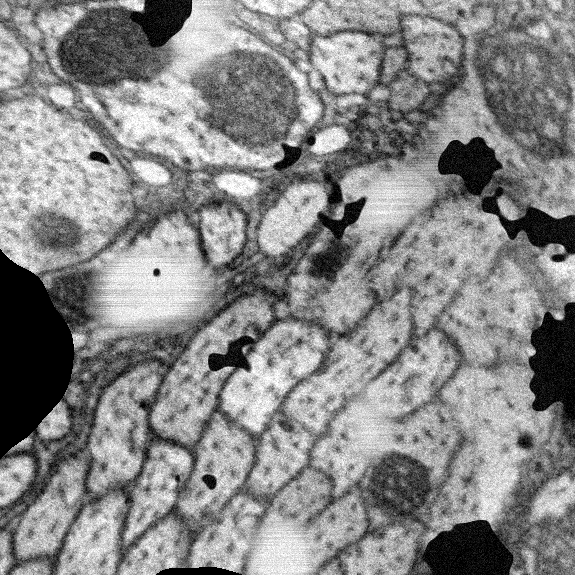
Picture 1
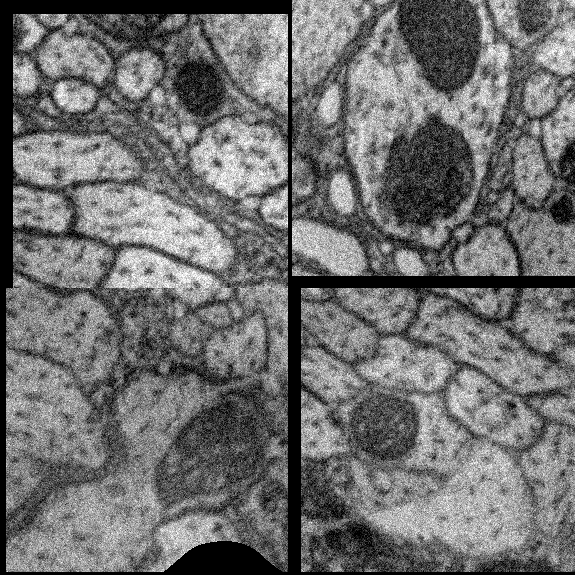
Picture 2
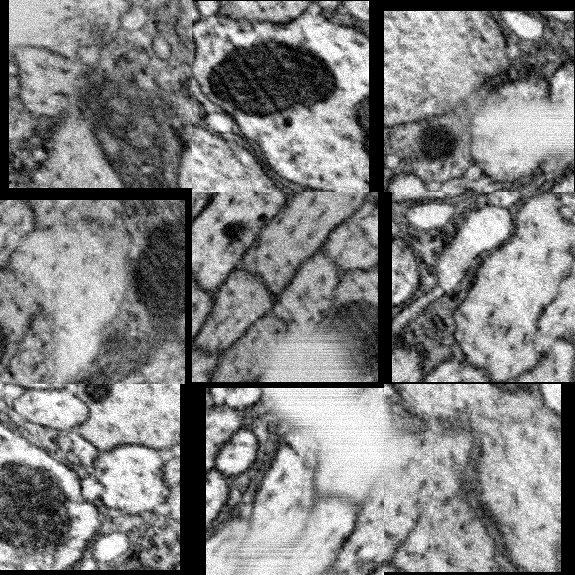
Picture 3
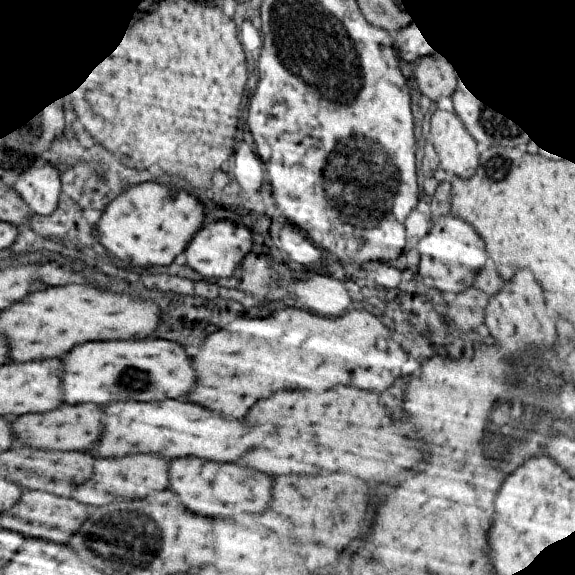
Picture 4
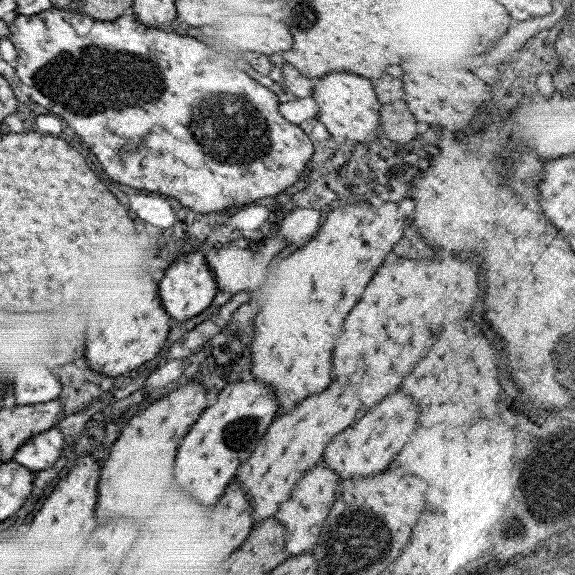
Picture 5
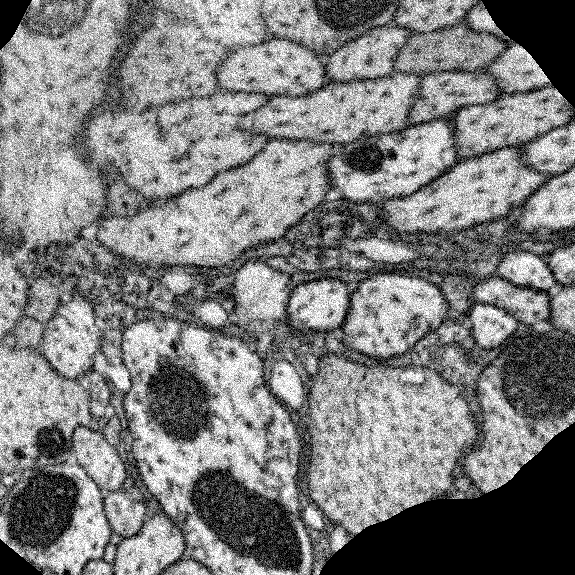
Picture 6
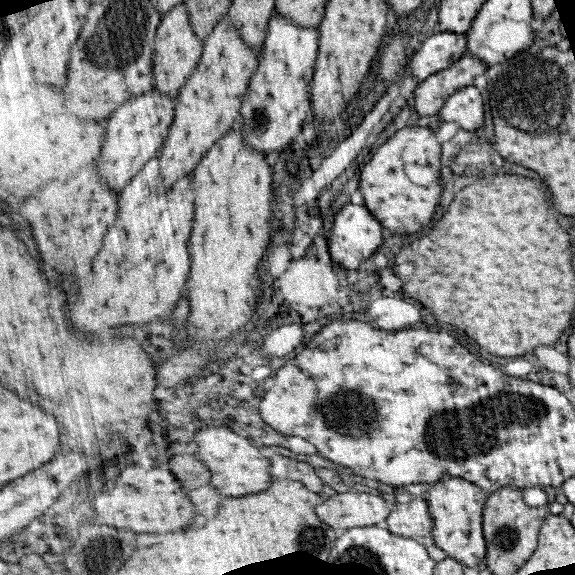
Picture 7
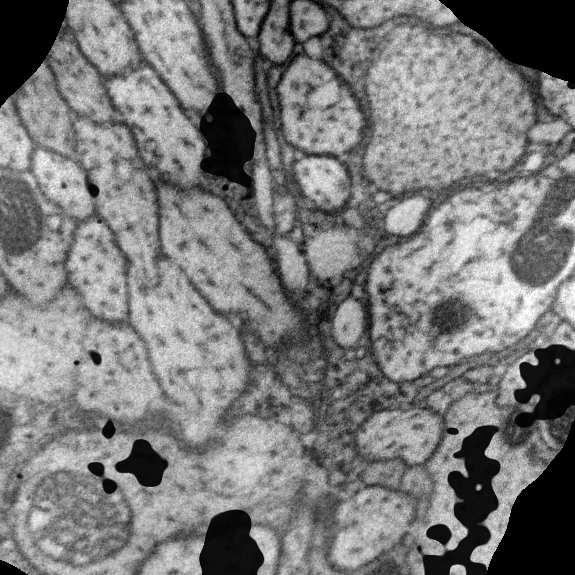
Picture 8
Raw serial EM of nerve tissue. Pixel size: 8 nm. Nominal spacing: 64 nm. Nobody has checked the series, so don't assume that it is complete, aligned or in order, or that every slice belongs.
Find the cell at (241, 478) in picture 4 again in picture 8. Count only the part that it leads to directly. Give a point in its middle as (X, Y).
(95, 267)

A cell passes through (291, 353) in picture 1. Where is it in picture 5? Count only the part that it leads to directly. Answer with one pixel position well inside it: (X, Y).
(210, 454)

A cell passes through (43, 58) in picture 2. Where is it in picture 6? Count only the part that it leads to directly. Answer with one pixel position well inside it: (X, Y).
(527, 305)

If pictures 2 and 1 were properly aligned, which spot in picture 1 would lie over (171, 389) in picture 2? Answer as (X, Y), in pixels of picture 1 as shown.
(457, 124)

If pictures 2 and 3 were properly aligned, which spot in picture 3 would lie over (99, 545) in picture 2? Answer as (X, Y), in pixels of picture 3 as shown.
(549, 458)

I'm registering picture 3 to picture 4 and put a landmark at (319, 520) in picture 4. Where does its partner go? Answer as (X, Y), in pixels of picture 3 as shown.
(450, 560)

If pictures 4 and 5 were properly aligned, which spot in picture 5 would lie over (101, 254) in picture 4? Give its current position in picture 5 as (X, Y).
(121, 376)

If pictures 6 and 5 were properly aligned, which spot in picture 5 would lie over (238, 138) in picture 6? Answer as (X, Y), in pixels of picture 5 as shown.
(352, 371)

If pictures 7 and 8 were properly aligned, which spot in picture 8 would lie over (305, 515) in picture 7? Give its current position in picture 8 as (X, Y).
(496, 415)

